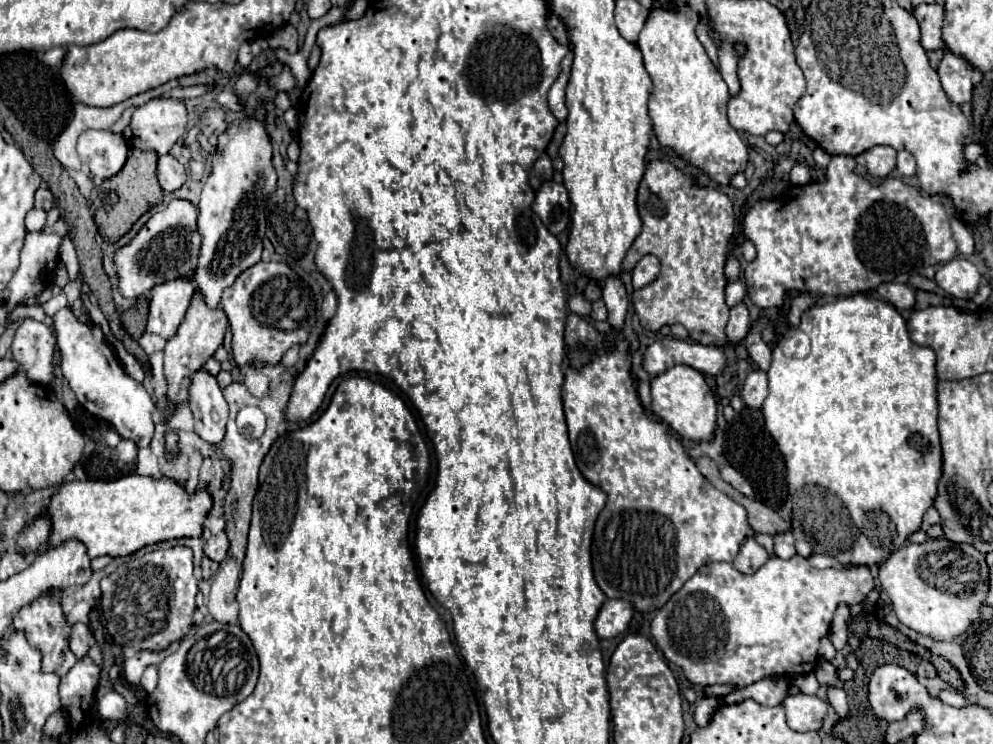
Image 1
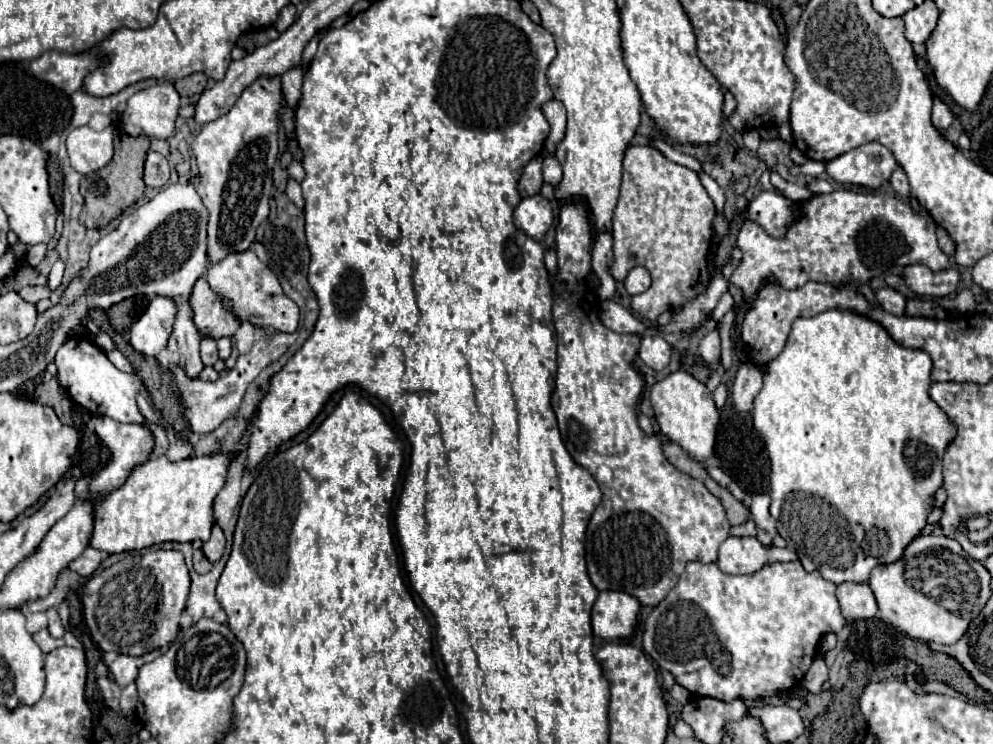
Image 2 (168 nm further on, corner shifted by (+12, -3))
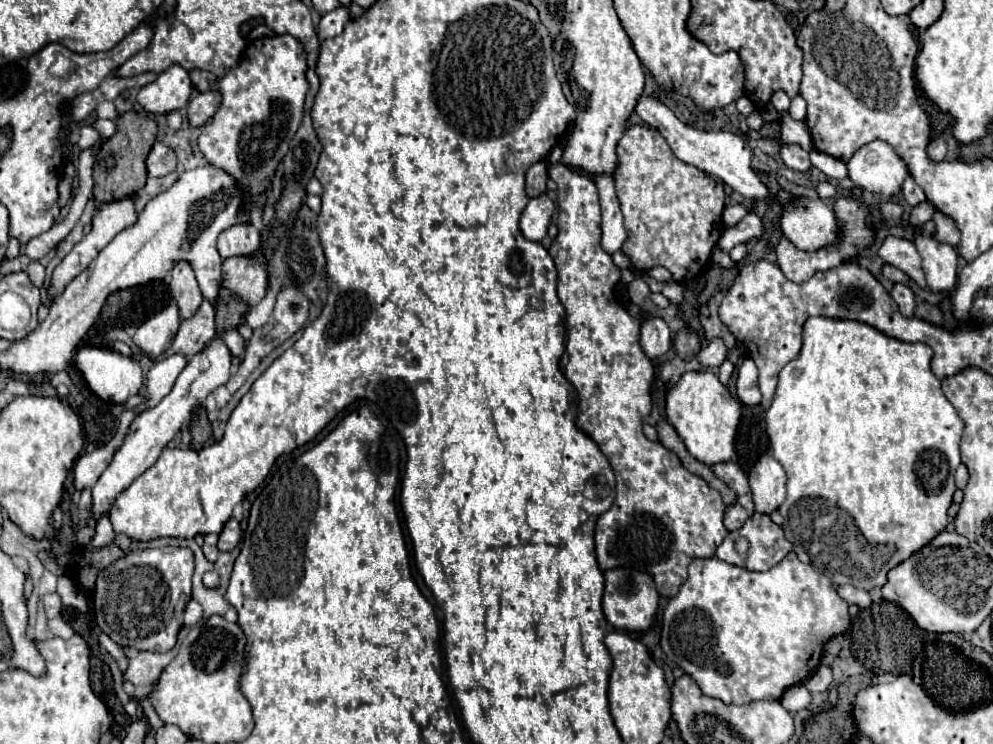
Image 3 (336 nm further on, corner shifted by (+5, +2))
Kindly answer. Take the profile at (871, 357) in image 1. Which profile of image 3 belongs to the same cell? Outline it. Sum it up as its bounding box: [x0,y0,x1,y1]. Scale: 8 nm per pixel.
[765,317,963,591]

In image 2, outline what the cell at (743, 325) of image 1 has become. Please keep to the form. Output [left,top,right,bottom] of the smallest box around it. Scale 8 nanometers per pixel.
[698,330,720,364]

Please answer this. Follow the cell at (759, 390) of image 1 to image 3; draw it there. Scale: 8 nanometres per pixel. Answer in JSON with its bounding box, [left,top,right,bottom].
[737,359,761,405]

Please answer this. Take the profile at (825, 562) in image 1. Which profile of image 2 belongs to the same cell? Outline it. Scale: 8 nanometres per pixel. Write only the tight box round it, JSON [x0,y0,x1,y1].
[718,536,798,574]

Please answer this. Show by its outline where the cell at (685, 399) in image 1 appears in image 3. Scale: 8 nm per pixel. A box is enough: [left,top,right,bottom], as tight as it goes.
[665,371,741,465]

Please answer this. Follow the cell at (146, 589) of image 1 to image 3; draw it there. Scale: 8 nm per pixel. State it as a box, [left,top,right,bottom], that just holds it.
[95,547,195,651]

